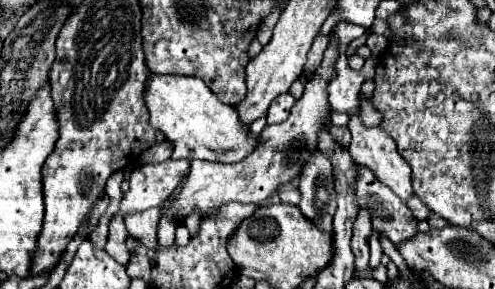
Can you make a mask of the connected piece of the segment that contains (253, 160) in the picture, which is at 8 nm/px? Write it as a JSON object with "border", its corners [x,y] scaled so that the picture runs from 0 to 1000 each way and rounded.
{"border":[[[669,107],[669,142],[657,176],[653,218],[644,239],[632,253],[624,280],[616,280],[616,315],[608,343],[596,349],[588,398],[560,433],[535,433],[527,453],[527,481],[519,509],[487,557],[479,564],[418,564],[390,550],[386,557],[386,592],[374,647],[366,654],[362,675],[349,682],[345,737],[349,758],[362,744],[382,744],[390,716],[402,716],[406,744],[422,744],[434,730],[438,709],[463,702],[463,696],[491,696],[491,702],[531,702],[552,661],[564,654],[564,640],[588,633],[604,599],[608,578],[616,571],[616,550],[632,536],[640,516],[640,481],[644,460],[665,439],[669,426],[669,363],[665,363],[665,329],[661,301],[669,273],[677,273],[677,211],[685,197],[685,142],[677,107]]]}

